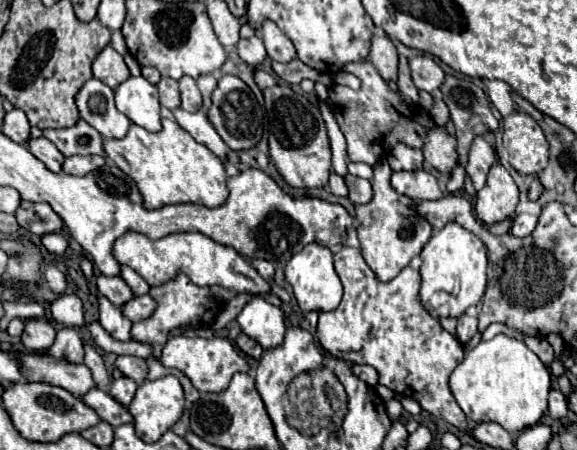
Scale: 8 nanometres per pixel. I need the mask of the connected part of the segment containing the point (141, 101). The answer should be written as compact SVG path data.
M130 76L114 90L116 108L126 114L136 126L148 132L160 132L160 102L158 90L144 76Z

